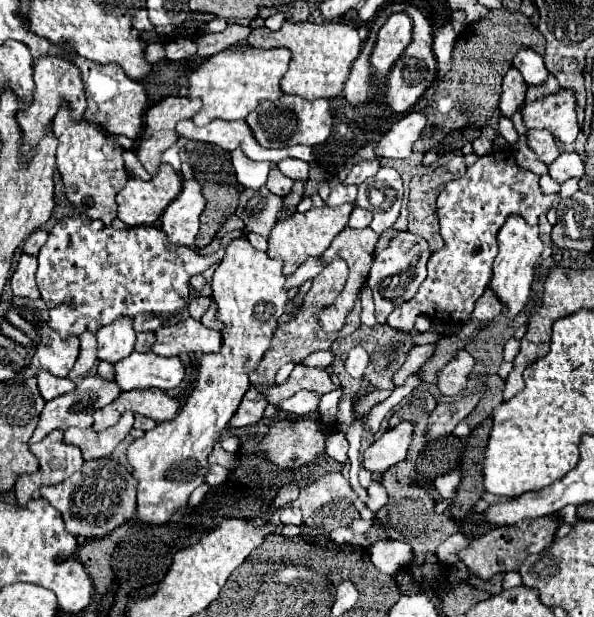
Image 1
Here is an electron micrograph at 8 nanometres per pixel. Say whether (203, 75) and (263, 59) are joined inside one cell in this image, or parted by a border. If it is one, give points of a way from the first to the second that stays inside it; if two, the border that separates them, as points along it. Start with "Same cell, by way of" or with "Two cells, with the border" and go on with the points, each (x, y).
Same cell, by way of (236, 75)

